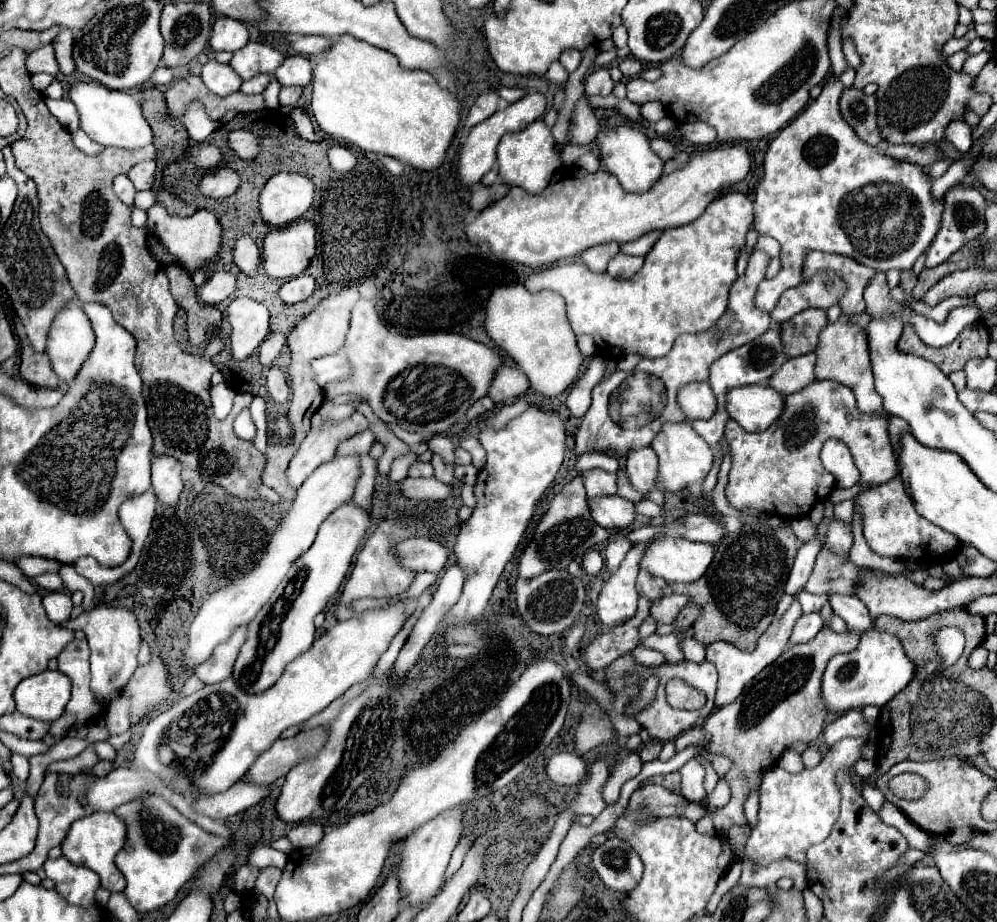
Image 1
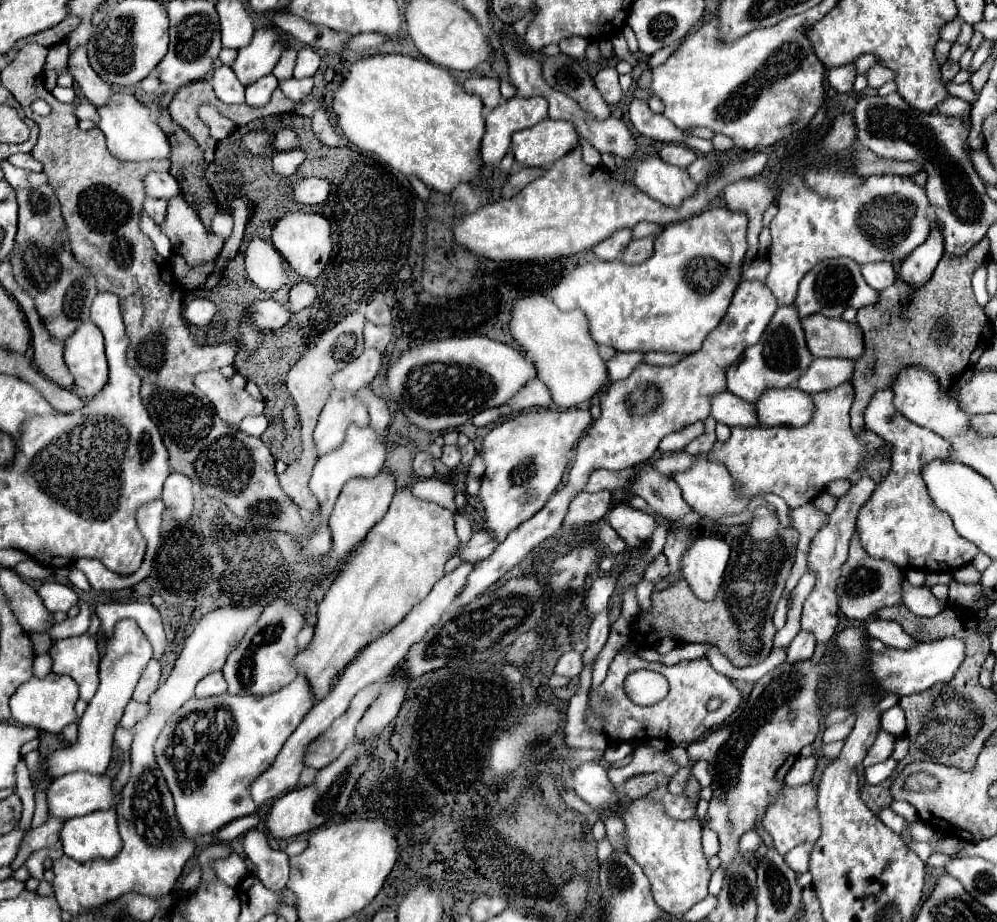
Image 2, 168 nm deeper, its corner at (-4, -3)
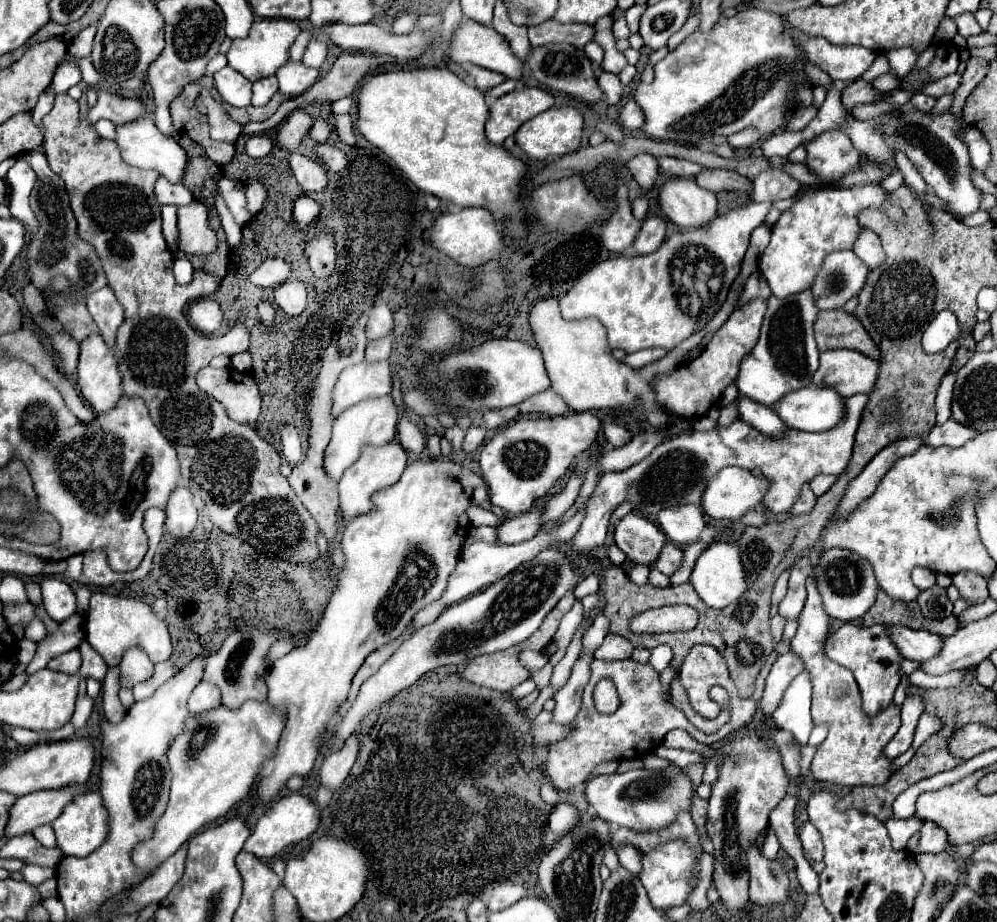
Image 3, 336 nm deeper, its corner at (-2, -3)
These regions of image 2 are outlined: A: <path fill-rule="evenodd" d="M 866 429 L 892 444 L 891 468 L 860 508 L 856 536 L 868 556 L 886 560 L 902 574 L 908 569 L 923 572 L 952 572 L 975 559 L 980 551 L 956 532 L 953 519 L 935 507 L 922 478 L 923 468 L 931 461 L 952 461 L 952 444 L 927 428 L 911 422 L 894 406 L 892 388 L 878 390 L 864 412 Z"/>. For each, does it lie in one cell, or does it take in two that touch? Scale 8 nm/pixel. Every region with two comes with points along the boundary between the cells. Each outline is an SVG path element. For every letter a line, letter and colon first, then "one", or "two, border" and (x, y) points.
A: one

